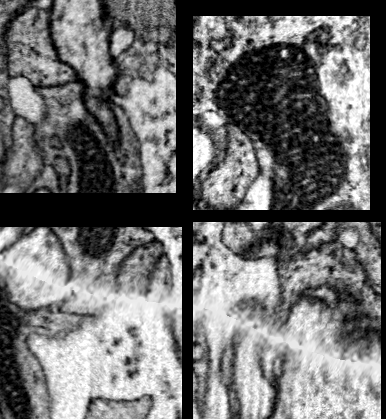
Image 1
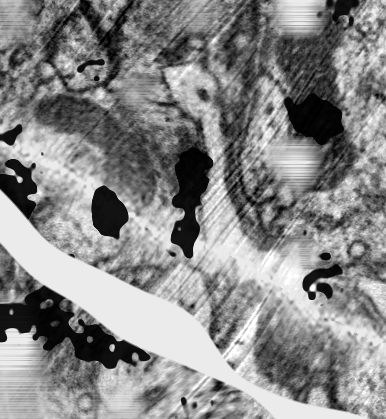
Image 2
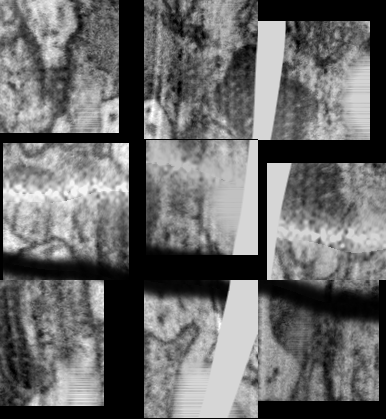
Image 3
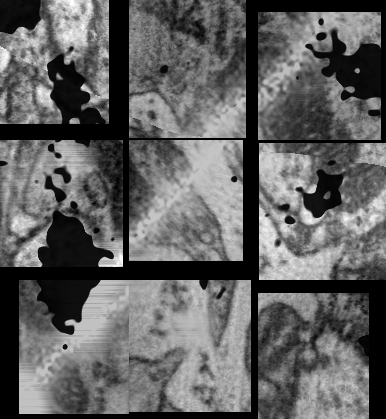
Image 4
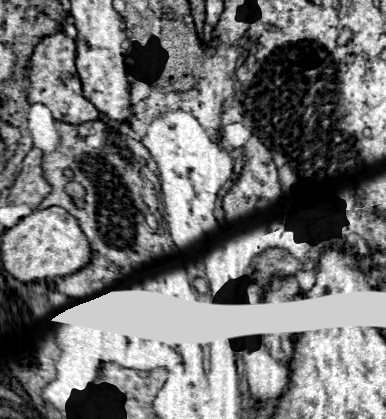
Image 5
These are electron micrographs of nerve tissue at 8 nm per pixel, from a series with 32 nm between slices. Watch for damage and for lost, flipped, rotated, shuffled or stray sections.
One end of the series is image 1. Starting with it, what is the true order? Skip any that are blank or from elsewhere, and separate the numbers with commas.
1, 5, 4, 3, 2

